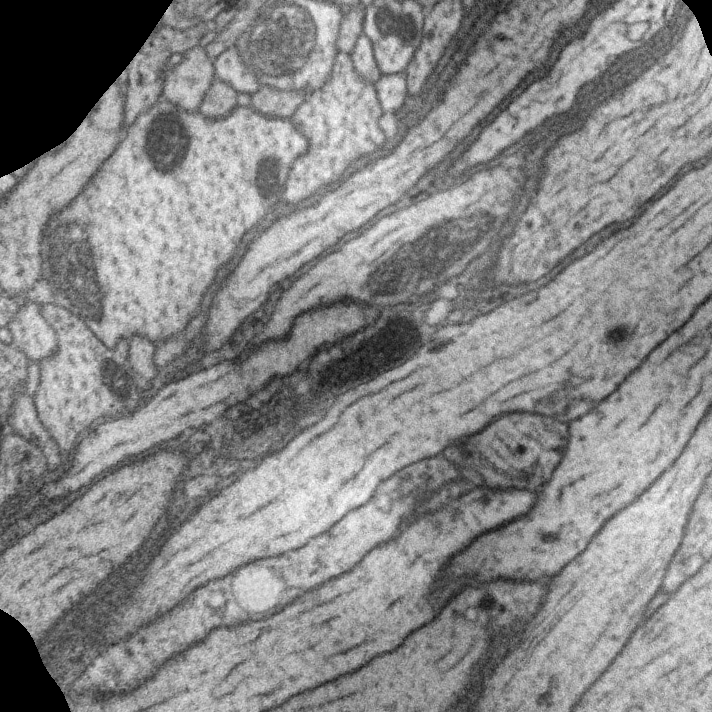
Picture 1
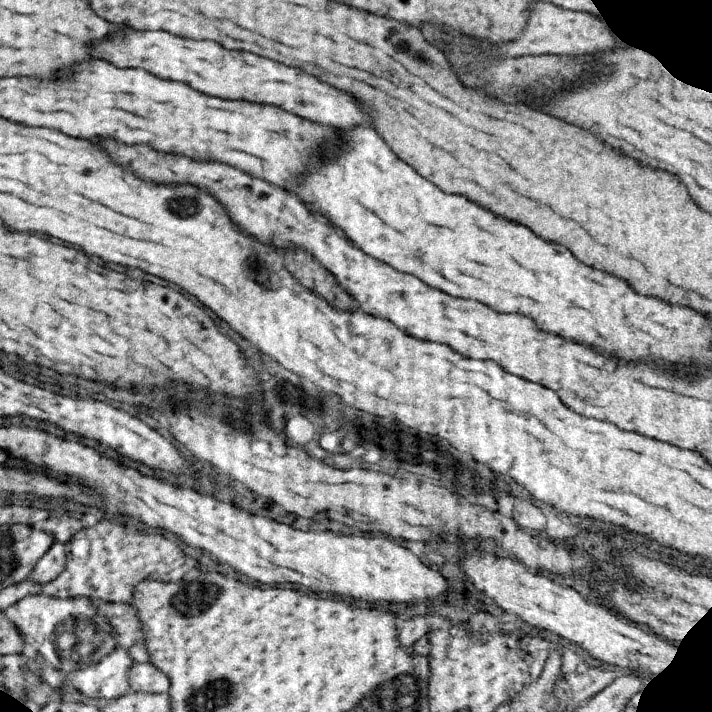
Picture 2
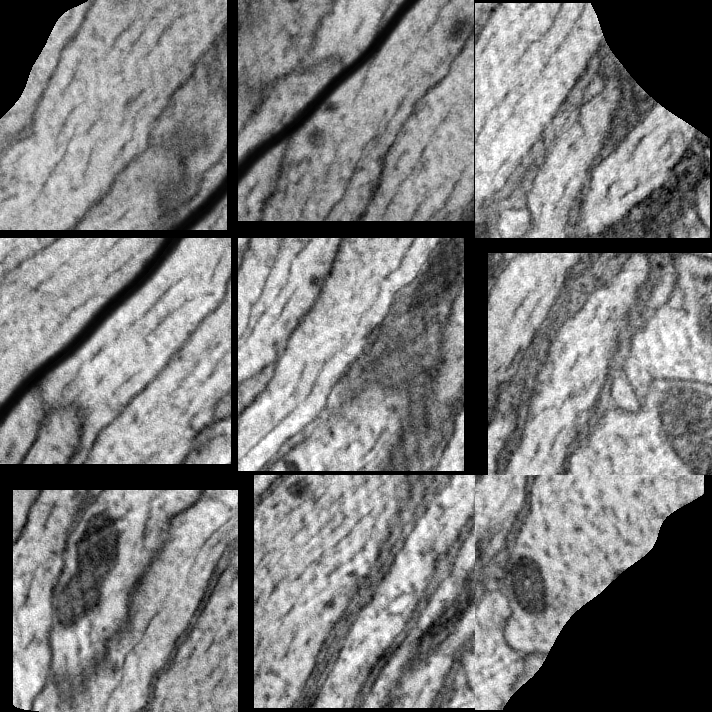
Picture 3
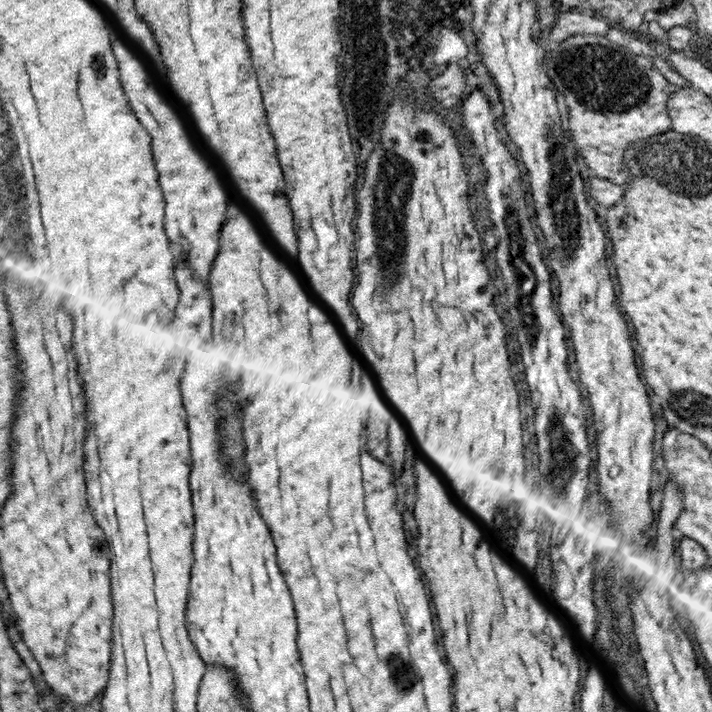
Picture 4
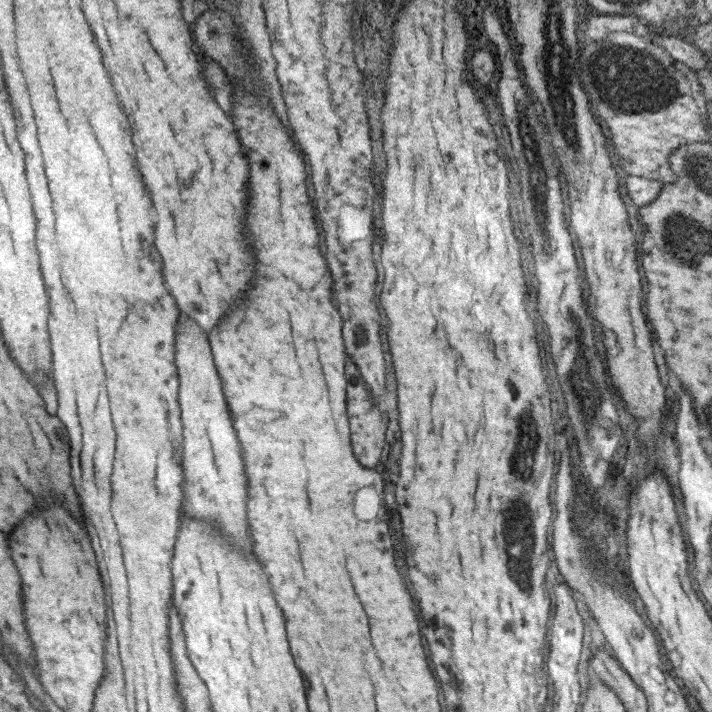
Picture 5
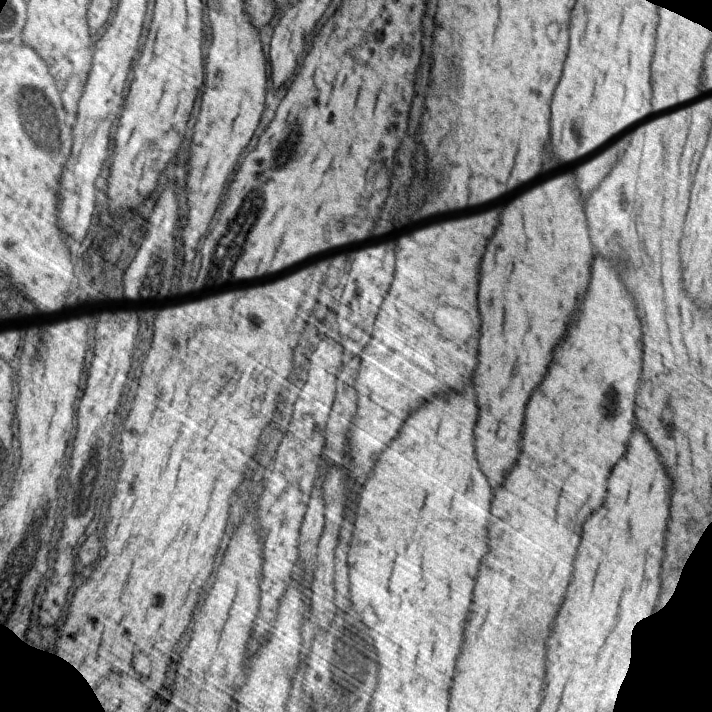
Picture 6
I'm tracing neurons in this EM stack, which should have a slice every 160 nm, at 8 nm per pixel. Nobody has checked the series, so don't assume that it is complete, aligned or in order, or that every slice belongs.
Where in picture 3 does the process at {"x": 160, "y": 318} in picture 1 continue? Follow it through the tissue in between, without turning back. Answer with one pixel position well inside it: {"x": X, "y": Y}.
{"x": 598, "y": 548}

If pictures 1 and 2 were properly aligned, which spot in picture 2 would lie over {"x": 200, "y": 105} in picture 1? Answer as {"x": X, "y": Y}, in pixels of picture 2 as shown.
{"x": 185, "y": 679}

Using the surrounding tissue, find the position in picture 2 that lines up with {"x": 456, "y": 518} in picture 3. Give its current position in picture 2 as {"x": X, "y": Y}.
{"x": 224, "y": 504}

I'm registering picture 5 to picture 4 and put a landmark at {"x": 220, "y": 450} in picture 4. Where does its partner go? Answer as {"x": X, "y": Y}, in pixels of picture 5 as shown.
{"x": 205, "y": 452}

